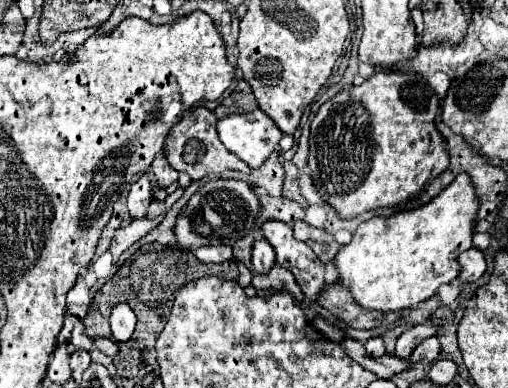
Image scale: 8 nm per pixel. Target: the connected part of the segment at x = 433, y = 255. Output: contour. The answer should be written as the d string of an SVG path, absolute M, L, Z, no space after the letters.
M459 173L453 179L453 183L449 183L429 203L417 209L399 211L391 217L373 217L367 223L361 223L351 243L341 247L333 261L339 267L341 283L353 293L353 299L365 309L401 311L405 307L413 307L421 301L427 301L437 293L439 285L451 283L459 277L461 265L457 263L457 257L461 251L473 247L473 227L477 223L477 211L479 197L475 193L471 177L467 173Z

